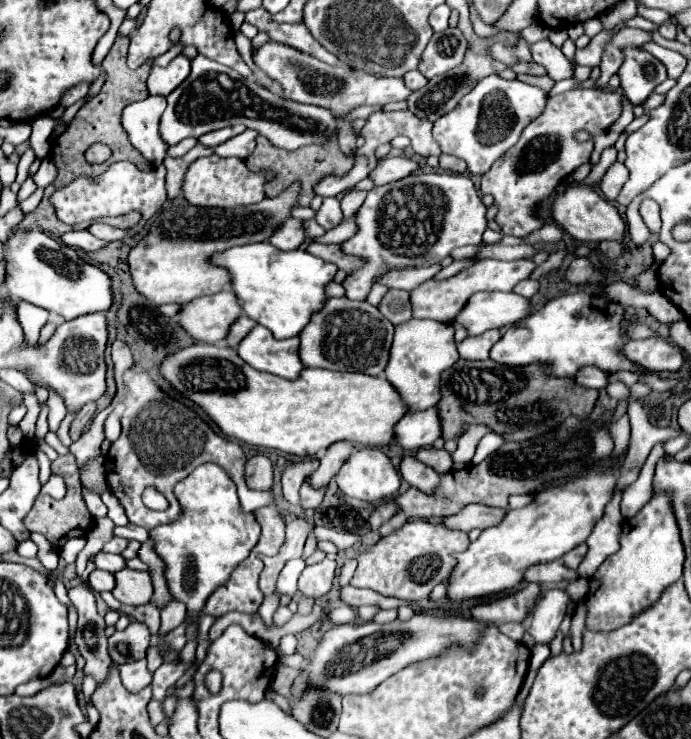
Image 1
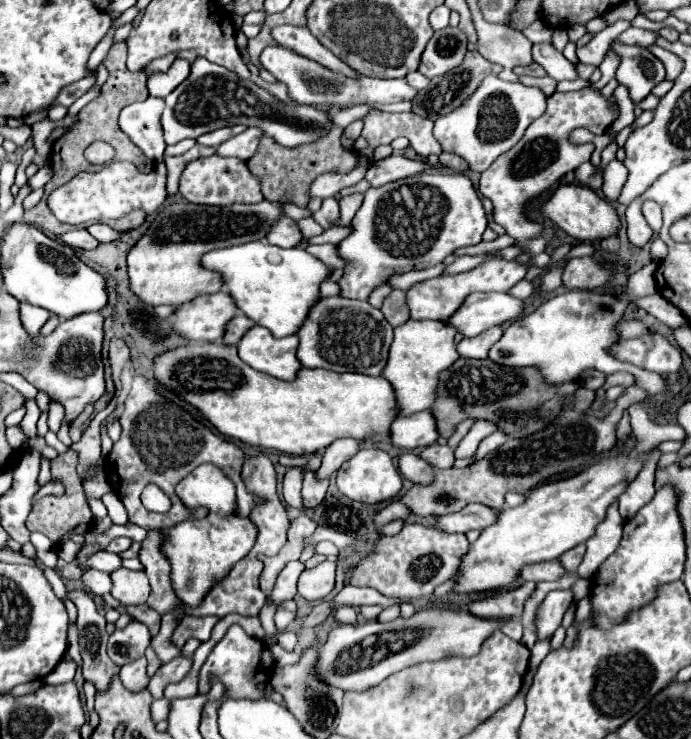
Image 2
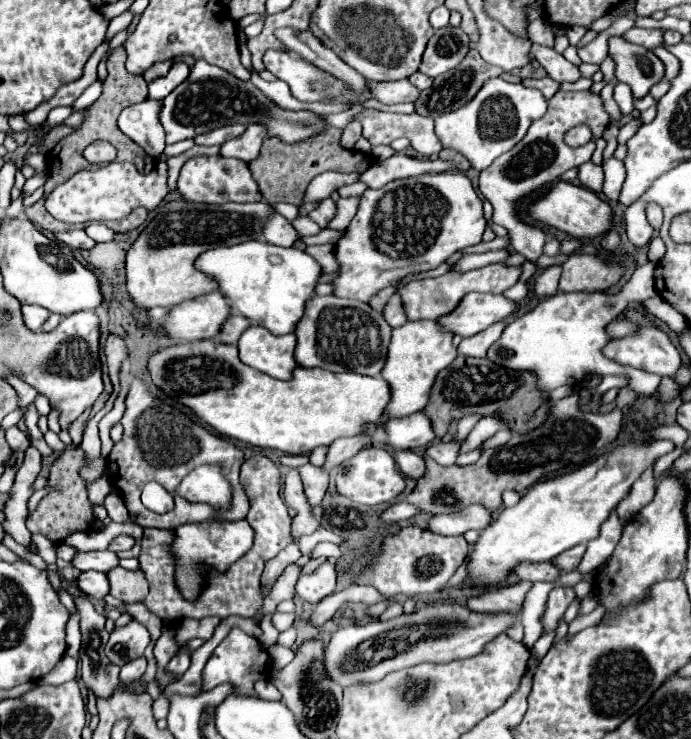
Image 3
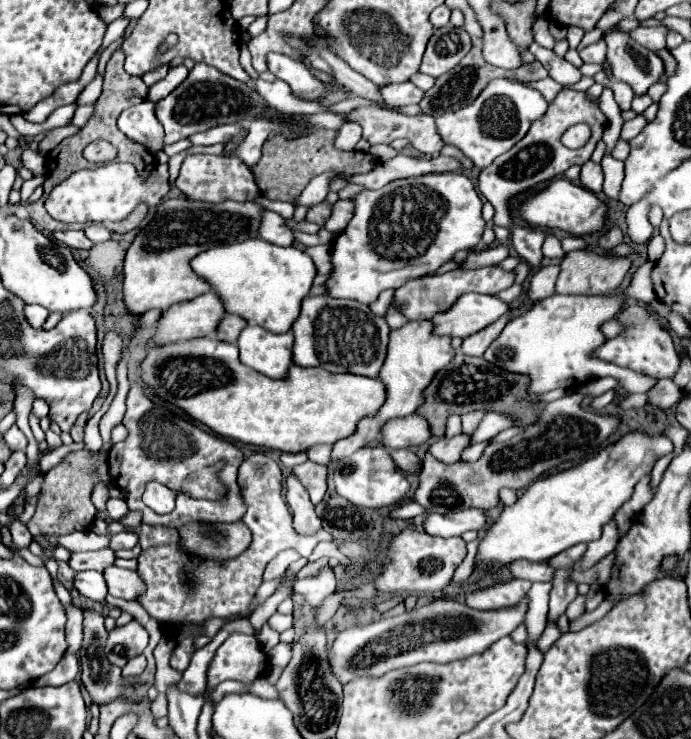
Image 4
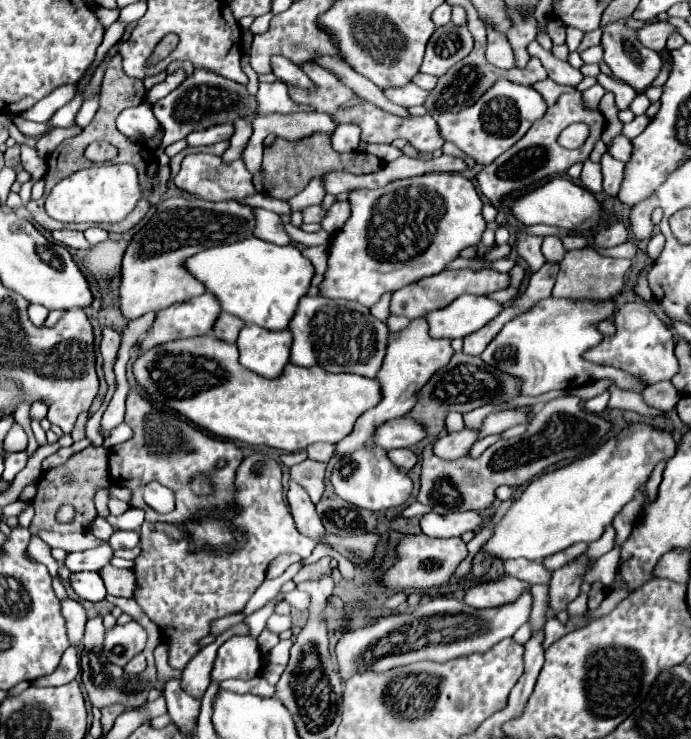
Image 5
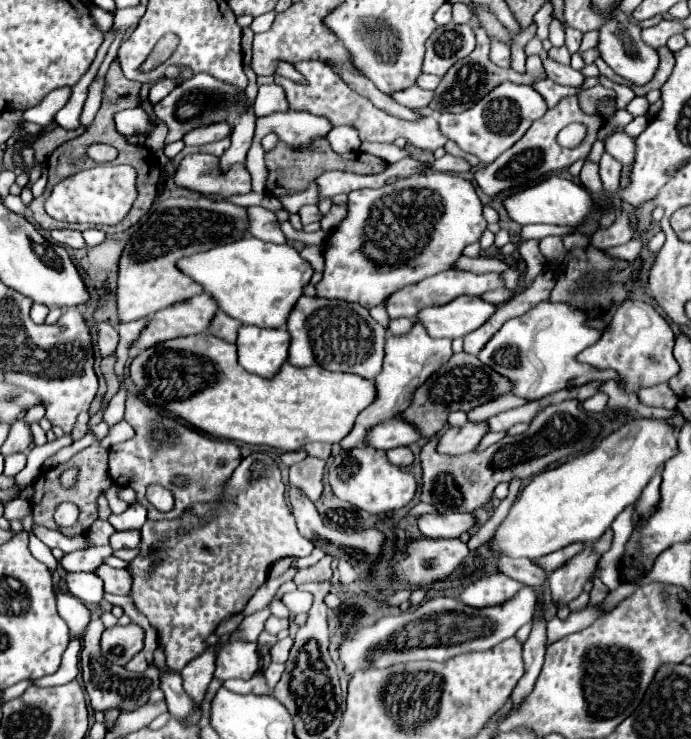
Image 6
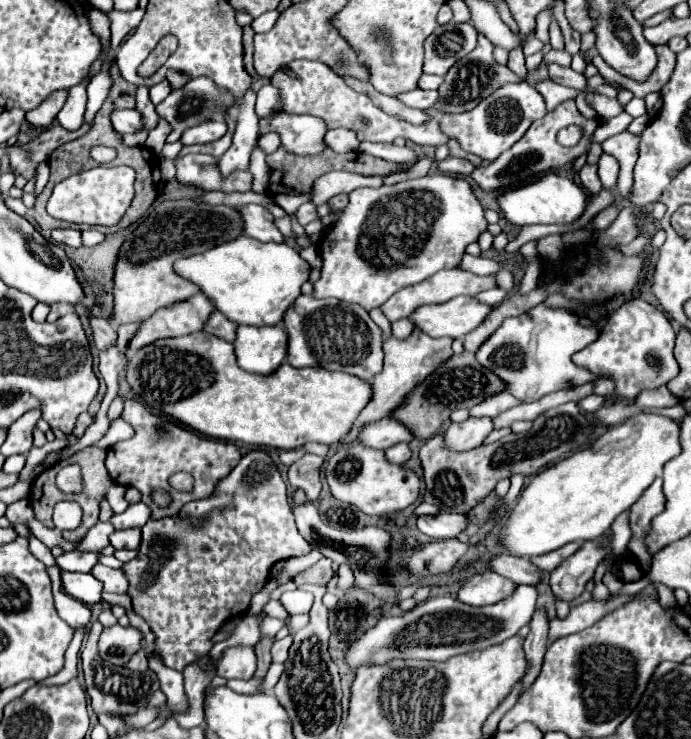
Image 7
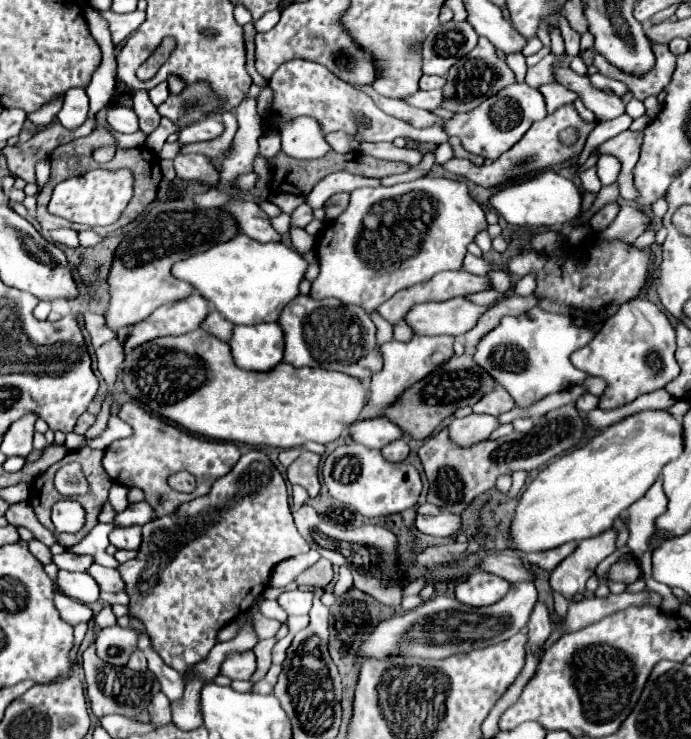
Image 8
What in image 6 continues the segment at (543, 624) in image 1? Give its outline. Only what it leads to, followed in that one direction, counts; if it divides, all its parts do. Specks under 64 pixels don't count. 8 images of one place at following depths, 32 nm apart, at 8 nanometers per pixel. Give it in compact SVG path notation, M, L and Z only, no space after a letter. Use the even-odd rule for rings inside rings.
M586 544L586 548L578 556L574 556L572 560L568 560L568 564L560 566L550 574L548 584L554 606L568 604L582 592L582 586L594 574L598 560L600 556L596 556L592 552L592 546Z

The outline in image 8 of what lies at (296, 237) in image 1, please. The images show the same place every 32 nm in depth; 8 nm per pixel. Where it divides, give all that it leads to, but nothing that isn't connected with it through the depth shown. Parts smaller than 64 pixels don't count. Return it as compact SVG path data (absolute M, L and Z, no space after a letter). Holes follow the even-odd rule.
M232 202L224 208L228 208L228 212L238 220L242 234L248 234L258 242L280 242L280 234L270 224L270 216L264 214L258 204Z

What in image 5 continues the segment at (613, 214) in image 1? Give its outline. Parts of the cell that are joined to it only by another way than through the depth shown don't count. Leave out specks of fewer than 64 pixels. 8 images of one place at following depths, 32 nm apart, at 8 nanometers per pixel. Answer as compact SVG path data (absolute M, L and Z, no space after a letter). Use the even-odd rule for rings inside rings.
M554 176L552 180L548 180L548 184L544 184L540 188L534 188L532 192L518 198L512 204L512 214L526 226L530 226L530 224L548 224L548 226L570 230L570 232L582 232L582 230L596 228L600 224L602 206L590 190L580 188L578 184L574 184L568 178Z

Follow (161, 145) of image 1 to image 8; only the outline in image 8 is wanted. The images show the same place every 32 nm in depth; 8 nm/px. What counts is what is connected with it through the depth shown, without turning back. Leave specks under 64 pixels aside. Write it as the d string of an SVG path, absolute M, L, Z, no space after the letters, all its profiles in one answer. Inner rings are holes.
M110 108L108 110L108 124L116 132L136 132L138 130L138 116L132 108Z

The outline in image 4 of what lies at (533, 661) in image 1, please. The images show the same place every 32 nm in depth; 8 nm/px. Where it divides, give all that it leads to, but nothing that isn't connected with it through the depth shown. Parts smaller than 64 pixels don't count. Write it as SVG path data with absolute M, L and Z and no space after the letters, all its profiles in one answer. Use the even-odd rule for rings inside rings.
M548 624L546 630L544 630L544 634L538 638L538 648L540 648L540 652L546 652L558 638L560 638L558 626L556 626L556 624Z

